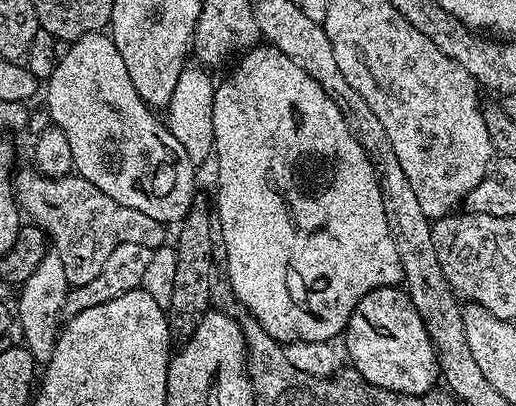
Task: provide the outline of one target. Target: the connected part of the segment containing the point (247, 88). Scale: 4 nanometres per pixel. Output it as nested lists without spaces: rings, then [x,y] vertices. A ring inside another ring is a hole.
[[[257,44],[236,64],[232,75],[216,86],[214,96],[214,163],[216,162],[217,186],[214,214],[218,219],[219,237],[220,234],[224,237],[224,258],[228,261],[228,282],[232,285],[230,293],[233,299],[239,305],[241,302],[248,309],[245,311],[281,344],[330,340],[343,335],[348,327],[350,312],[354,312],[358,300],[362,300],[366,292],[383,286],[400,286],[404,280],[402,260],[398,256],[390,224],[386,220],[386,208],[382,208],[382,192],[378,188],[376,173],[366,152],[358,144],[358,140],[354,140],[338,104],[334,104],[334,100],[330,100],[330,96],[322,92],[322,84],[318,84],[318,80],[311,76],[306,76],[306,72],[302,72],[302,68],[298,68],[298,64],[290,60],[290,56],[278,52],[278,48],[273,46]]]

